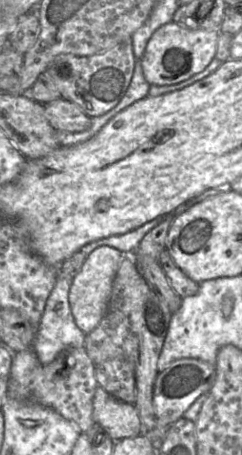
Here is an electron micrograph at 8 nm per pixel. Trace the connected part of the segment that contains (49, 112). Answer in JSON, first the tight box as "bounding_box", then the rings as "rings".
{"bounding_box":[43,98,91,132],"rings":[[[59,98],[43,105],[46,117],[55,130],[82,132],[91,124],[91,118],[69,100]]]}

